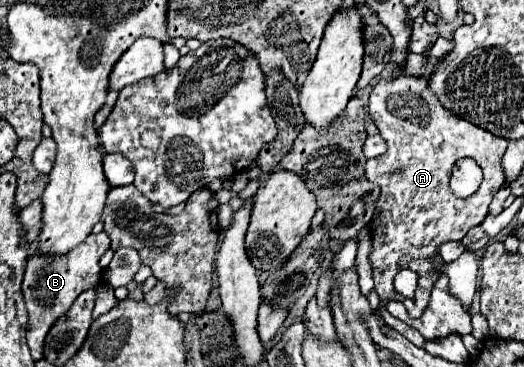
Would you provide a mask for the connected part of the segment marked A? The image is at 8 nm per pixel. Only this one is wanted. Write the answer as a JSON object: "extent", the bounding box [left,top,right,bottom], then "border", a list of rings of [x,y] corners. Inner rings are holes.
{"extent":[366,76,508,348],"border":[[[398,76],[398,78],[382,78],[370,92],[368,114],[372,122],[378,126],[380,136],[386,140],[386,154],[372,158],[366,162],[366,178],[380,186],[380,198],[376,202],[376,212],[370,222],[372,230],[372,272],[374,272],[374,288],[380,296],[380,312],[384,322],[408,338],[414,346],[422,348],[424,338],[418,330],[408,324],[394,320],[386,312],[388,300],[404,302],[410,318],[420,318],[434,280],[438,276],[432,274],[434,268],[430,258],[438,252],[442,242],[462,240],[470,228],[478,226],[488,214],[488,204],[494,194],[504,186],[506,176],[502,168],[502,156],[506,152],[508,140],[498,138],[454,114],[438,104],[438,98],[430,94],[424,78]],[[458,158],[472,158],[484,170],[484,180],[480,188],[468,196],[458,198],[452,194],[448,180],[452,174],[452,166]],[[410,268],[418,274],[418,288],[414,298],[404,298],[392,286],[394,276],[402,270]]]}

